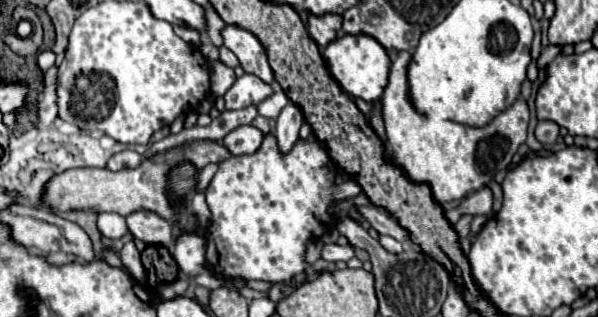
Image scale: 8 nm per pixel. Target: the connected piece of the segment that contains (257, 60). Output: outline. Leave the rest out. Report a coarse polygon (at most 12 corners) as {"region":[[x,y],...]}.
{"region":[[225,25],[221,37],[245,73],[273,83],[265,49],[251,31]]}

